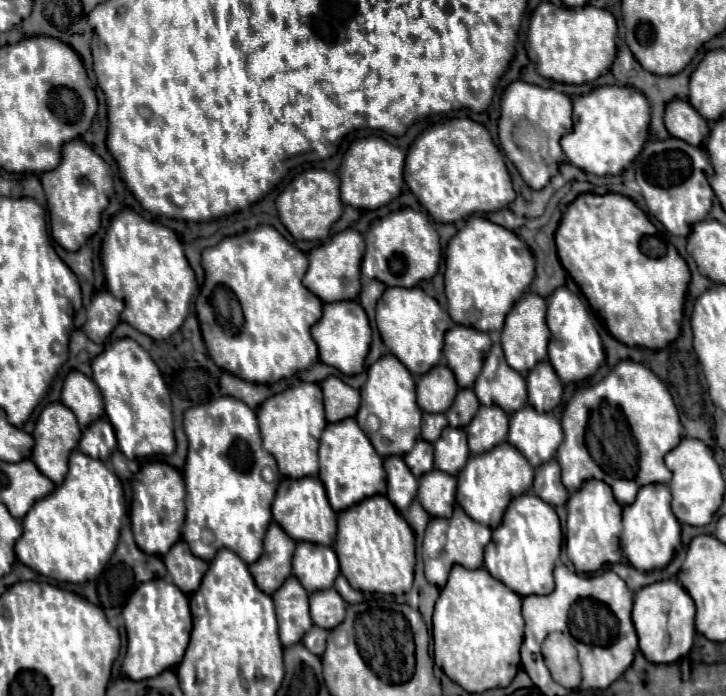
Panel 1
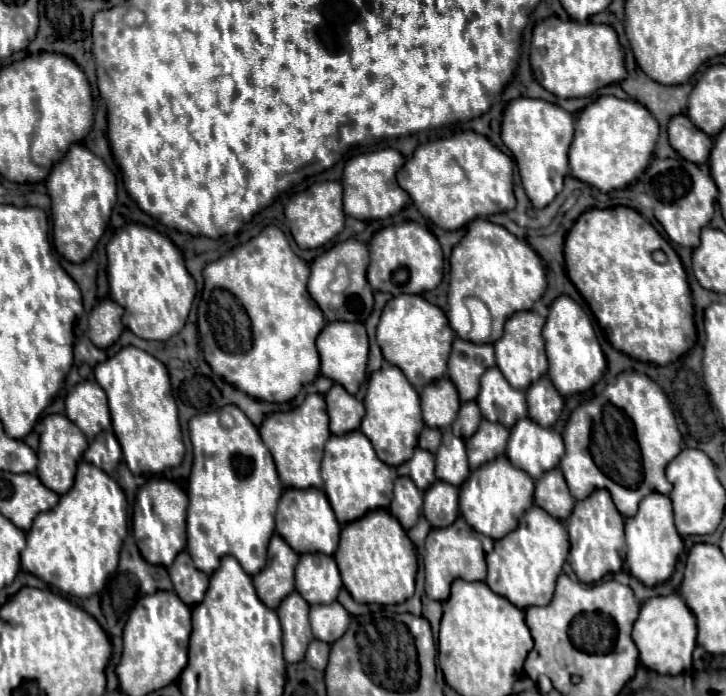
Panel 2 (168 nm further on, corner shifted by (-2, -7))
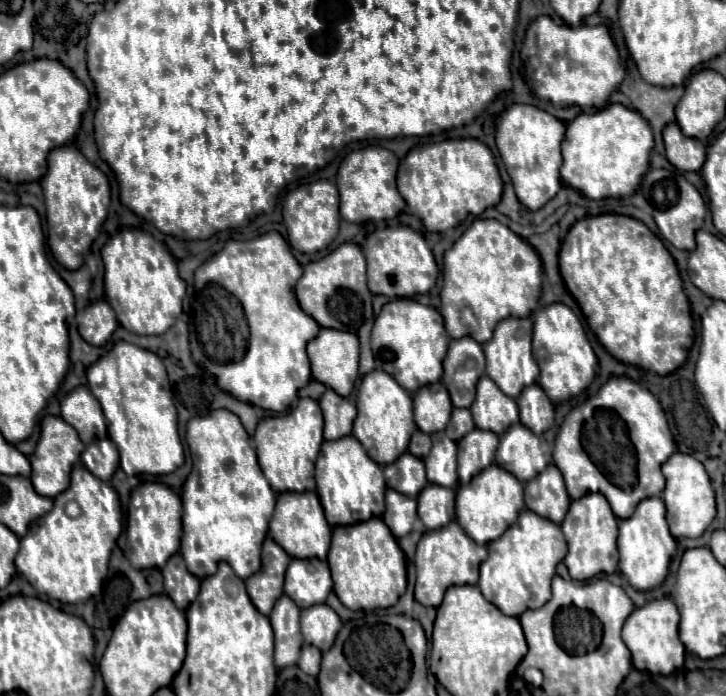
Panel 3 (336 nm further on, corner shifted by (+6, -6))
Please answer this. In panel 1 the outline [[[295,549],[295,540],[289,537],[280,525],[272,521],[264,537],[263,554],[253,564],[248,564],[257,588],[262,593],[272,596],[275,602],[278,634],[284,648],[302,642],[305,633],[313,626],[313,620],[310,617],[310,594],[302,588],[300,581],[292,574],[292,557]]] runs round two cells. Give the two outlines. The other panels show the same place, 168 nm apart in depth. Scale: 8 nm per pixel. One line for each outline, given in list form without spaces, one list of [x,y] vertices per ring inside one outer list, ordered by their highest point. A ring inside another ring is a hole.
[[[270,522],[264,537],[264,551],[253,564],[248,564],[257,588],[273,596],[292,575],[292,557],[296,542],[276,522]]]
[[[293,574],[273,593],[278,634],[284,648],[302,642],[305,633],[313,626],[309,597],[310,594]]]

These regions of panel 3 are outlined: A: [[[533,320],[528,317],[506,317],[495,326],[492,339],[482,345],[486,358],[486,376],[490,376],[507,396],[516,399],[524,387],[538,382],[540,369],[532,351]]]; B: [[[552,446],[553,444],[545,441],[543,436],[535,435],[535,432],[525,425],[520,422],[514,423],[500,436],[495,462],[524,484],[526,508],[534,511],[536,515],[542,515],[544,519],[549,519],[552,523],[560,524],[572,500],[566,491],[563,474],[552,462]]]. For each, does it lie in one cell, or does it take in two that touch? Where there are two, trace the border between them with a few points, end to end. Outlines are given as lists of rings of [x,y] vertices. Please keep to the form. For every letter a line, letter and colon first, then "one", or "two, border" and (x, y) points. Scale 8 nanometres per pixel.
A: one
B: two, border (552, 463), (537, 473), (523, 483)

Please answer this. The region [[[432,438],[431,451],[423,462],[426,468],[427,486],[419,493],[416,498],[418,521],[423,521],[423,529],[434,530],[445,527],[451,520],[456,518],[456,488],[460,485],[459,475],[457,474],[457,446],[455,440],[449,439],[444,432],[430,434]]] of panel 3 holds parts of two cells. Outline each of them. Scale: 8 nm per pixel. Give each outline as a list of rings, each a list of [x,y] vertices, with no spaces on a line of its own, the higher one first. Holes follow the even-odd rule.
[[[444,432],[430,434],[431,451],[423,462],[426,468],[428,484],[456,490],[460,485],[457,474],[457,446],[455,440],[449,439]]]
[[[433,483],[427,484],[416,498],[416,503],[418,503],[418,521],[419,523],[423,521],[423,525],[425,525],[423,529],[425,530],[440,529],[456,518],[456,490],[454,489],[434,485]]]

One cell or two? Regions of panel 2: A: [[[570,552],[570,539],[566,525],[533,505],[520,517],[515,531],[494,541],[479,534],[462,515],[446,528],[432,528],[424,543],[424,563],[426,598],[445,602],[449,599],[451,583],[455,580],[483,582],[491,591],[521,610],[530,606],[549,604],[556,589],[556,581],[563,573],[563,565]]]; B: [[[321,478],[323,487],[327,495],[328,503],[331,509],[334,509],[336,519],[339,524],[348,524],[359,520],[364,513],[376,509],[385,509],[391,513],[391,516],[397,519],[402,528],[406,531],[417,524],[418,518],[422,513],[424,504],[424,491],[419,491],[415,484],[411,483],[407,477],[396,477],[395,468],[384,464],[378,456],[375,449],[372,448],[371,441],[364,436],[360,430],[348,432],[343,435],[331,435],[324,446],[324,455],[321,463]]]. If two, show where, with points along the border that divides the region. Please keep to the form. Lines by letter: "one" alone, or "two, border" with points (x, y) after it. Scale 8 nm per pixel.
A: two, border (494, 541), (493, 549), (485, 557), (487, 569), (485, 580)
B: two, border (396, 477), (393, 480), (388, 509)

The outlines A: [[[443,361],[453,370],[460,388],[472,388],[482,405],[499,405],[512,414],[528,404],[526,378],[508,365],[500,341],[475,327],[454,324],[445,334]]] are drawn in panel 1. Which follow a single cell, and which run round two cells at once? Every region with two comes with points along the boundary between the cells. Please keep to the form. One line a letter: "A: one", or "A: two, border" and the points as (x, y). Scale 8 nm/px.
A: two, border (494, 338), (486, 352), (472, 387)

